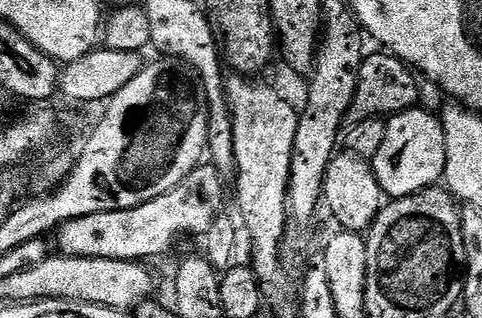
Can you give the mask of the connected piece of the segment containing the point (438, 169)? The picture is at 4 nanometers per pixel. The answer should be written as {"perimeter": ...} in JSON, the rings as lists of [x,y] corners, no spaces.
{"perimeter":[[[415,106],[386,120],[386,133],[372,161],[376,178],[387,197],[411,196],[433,188],[446,175],[446,135],[435,113]]]}

